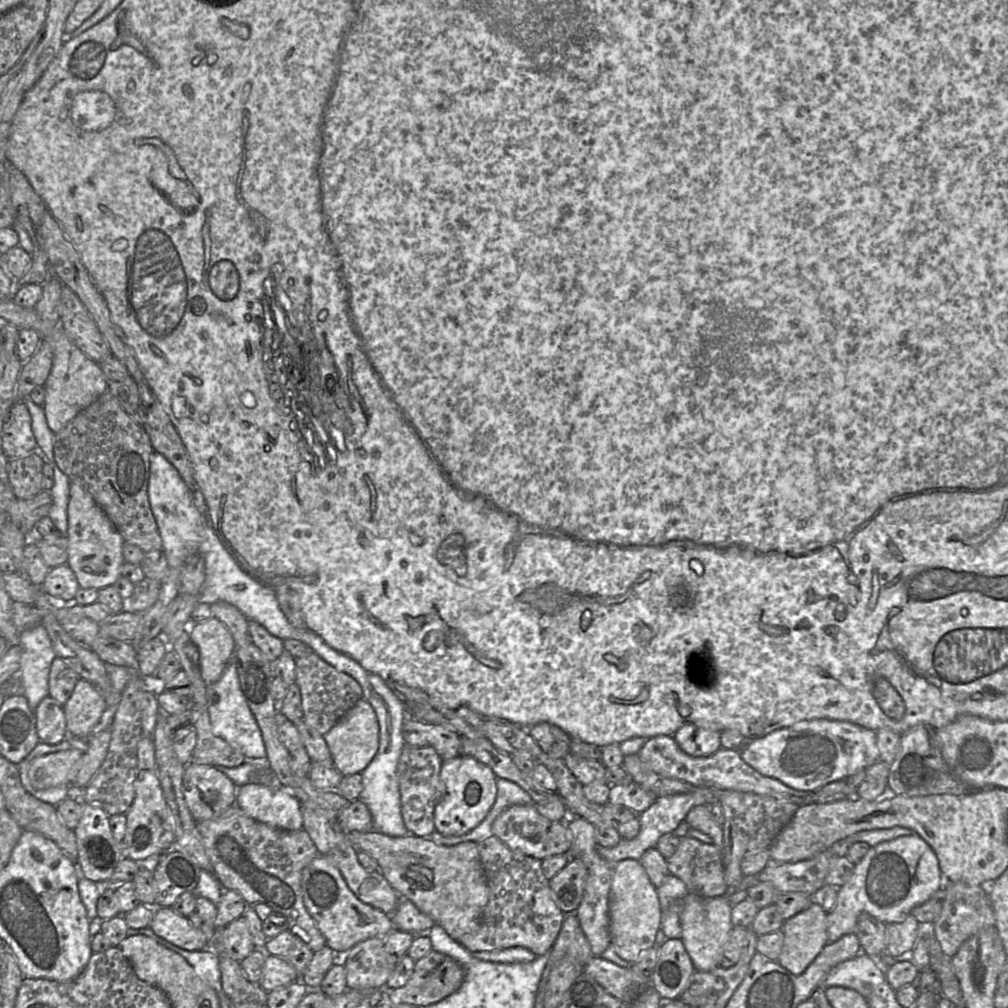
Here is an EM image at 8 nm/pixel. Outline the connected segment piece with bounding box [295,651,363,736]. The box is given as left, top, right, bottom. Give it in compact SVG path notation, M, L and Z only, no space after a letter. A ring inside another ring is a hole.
M314 651L306 657L295 659L295 683L300 688L304 721L324 736L361 699L362 687L354 678L337 671Z

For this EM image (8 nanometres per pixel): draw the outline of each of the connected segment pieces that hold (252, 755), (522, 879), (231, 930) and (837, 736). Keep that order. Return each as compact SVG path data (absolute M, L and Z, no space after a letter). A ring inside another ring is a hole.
M235 651L221 678L216 683L207 686L207 697L212 733L229 743L245 757L245 762L238 767L214 767L230 778L237 788L252 783L251 775L259 770L270 768L270 764L266 757L262 732L240 686Z
M493 835L478 843L478 852L480 855L480 860L489 887L489 901L483 910L478 930L476 932L472 932L461 936L457 942L463 945L470 953L480 951L501 950L509 947L524 947L529 949L537 956L548 953L551 947L553 946L555 939L561 929L562 921L564 919L565 914L556 906L555 902L552 899L552 892L549 886L549 879L547 879L542 872L541 860L533 858L531 856L527 856L519 852L512 851L502 841L500 841L497 837Z
M242 916L219 930L218 943L223 952L238 962L255 949L247 921Z
M815 719L777 729L763 737L746 740L740 751L743 761L760 774L801 791L816 791L827 784L854 775L880 761L877 732L848 721Z

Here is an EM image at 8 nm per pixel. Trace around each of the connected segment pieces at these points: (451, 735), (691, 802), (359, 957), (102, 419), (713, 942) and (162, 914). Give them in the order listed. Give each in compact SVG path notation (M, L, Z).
M408 716L402 725L402 735L405 744L433 747L442 761L461 755L461 736L444 725Z
M694 792L659 797L648 809L638 814L640 830L634 839L626 840L621 838L616 846L610 848L598 845L597 851L603 859L614 864L624 859L639 860L647 849L656 847L662 835L673 832L693 807L706 804L706 798Z
M397 928L386 935L368 938L357 943L342 956L348 989L383 989L399 960L407 954L414 937Z
M110 391L81 410L55 434L54 457L58 467L92 495L125 542L138 546L144 553L162 550L162 539L148 496L153 452L144 427L125 412Z
M688 892L680 914L681 940L696 971L709 971L720 965L724 948L732 932L732 905L722 896L704 897Z
M171 907L155 910L149 928L156 935L187 951L203 950L211 944L200 929L195 928L187 917Z

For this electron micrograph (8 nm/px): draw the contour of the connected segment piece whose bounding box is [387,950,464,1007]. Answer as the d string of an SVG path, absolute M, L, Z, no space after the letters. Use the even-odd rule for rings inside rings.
M431 950L415 961L413 974L407 983L396 989L388 989L387 993L394 1004L409 1004L423 1007L437 1003L459 989L464 979L463 967L453 958Z

